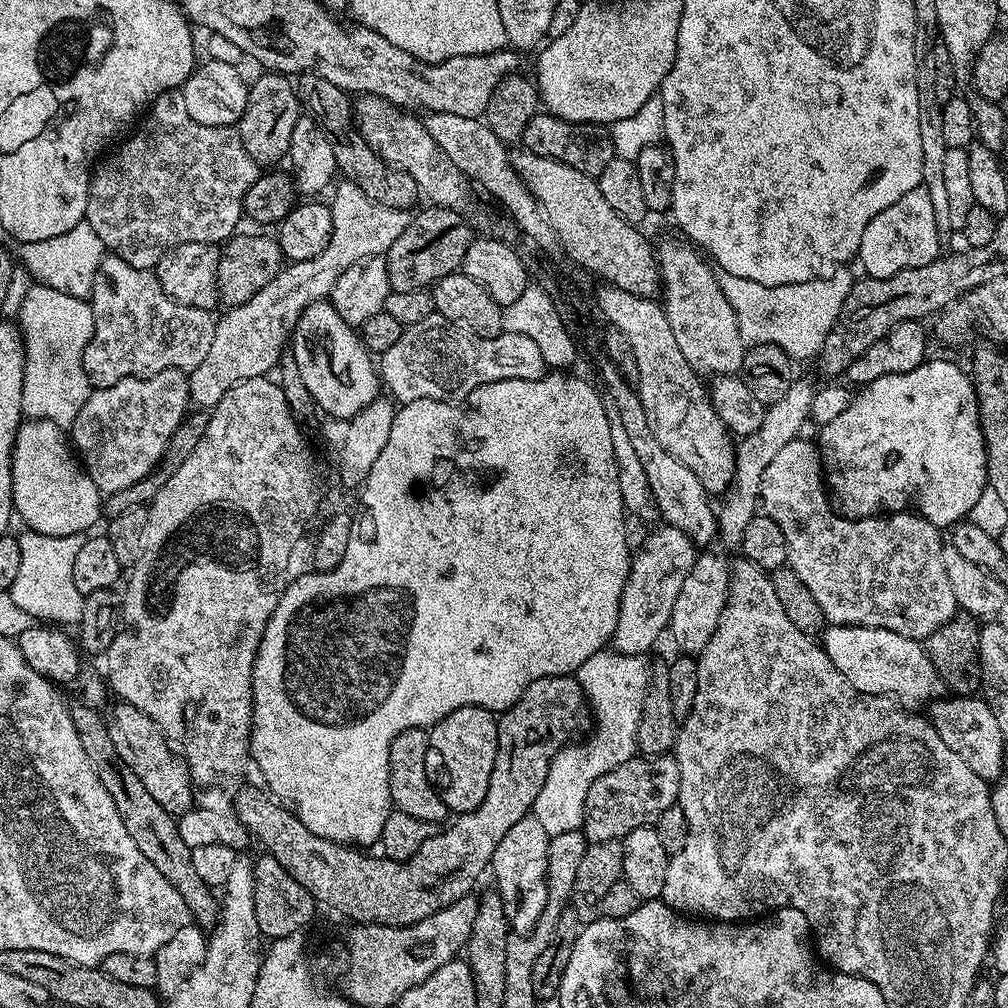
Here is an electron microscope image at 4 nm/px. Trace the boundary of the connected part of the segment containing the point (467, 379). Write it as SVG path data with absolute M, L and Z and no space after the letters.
M439 314L407 325L402 338L378 356L378 375L391 399L400 404L419 400L462 402L478 386L503 380L540 382L544 372L544 358L534 338L505 331L498 336L479 336Z

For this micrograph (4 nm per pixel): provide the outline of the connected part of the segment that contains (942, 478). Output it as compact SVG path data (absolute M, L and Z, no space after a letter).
M927 360L920 363L917 368L906 374L886 374L886 378L878 378L874 382L863 385L853 395L850 406L834 418L834 422L823 425L819 429L818 447L820 449L820 462L824 465L824 479L830 500L843 515L849 518L863 518L866 516L879 516L893 512L907 512L910 505L919 515L925 516L935 528L941 530L951 529L953 524L959 524L967 517L974 502L982 498L982 490L988 487L988 455L984 449L984 439L980 429L980 411L976 401L976 388L972 385L971 375L964 372L956 364L948 360Z

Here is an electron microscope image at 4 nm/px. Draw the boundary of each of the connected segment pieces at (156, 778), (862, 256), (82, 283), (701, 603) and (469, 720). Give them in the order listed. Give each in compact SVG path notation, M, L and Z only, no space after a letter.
M116 702L109 712L106 712L106 723L110 742L114 742L114 750L118 750L118 758L138 774L142 786L150 793L150 798L158 802L173 814L189 812L194 806L192 800L193 785L190 783L190 773L187 763L174 751L163 732L142 710L123 702Z
M921 186L910 190L910 194L902 194L894 206L886 206L886 210L882 210L882 214L866 226L858 258L865 266L867 275L890 278L890 274L898 274L898 270L910 270L914 266L926 266L939 260L942 256L940 239L942 233L935 224L930 196Z
M86 221L79 223L73 230L60 234L57 238L20 244L18 250L20 250L19 261L21 258L23 269L33 281L84 299L92 293L94 274L97 273L98 266L101 265L101 260L106 254L105 246Z
M704 550L697 555L690 574L686 574L686 582L682 582L682 590L678 593L678 598L674 602L674 610L670 614L667 631L670 636L672 632L677 646L680 647L679 651L684 654L699 654L702 650L706 650L706 642L710 642L710 638L714 638L714 630L718 630L718 622L722 618L724 607L728 601L730 560L727 560L720 552L708 551L712 550Z
M478 704L462 706L430 729L430 748L448 771L448 789L443 789L445 804L453 813L474 810L486 798L490 774L494 770L494 754L498 754L498 716Z

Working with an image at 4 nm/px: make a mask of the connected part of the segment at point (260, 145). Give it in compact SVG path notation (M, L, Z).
M265 71L255 81L251 81L246 110L238 121L238 133L247 154L261 166L276 166L288 155L290 138L294 135L294 122L298 122L302 115L302 105L293 81L287 75Z

